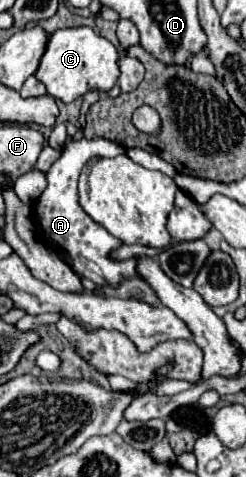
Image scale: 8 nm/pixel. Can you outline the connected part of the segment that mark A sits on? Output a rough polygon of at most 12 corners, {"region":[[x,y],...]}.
{"region":[[107,139],[69,141],[33,203],[41,243],[71,257],[97,287],[137,277],[137,259],[77,201],[93,157],[127,149]]}

